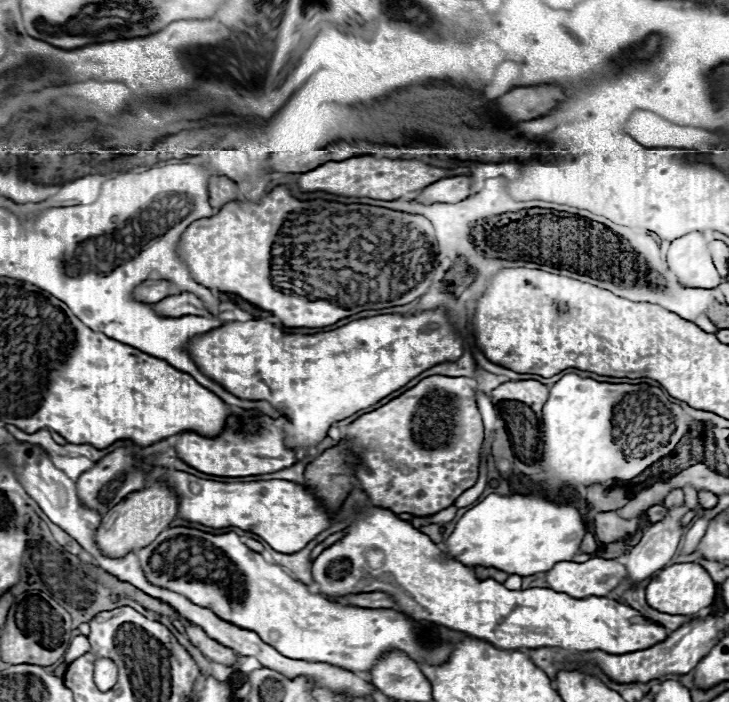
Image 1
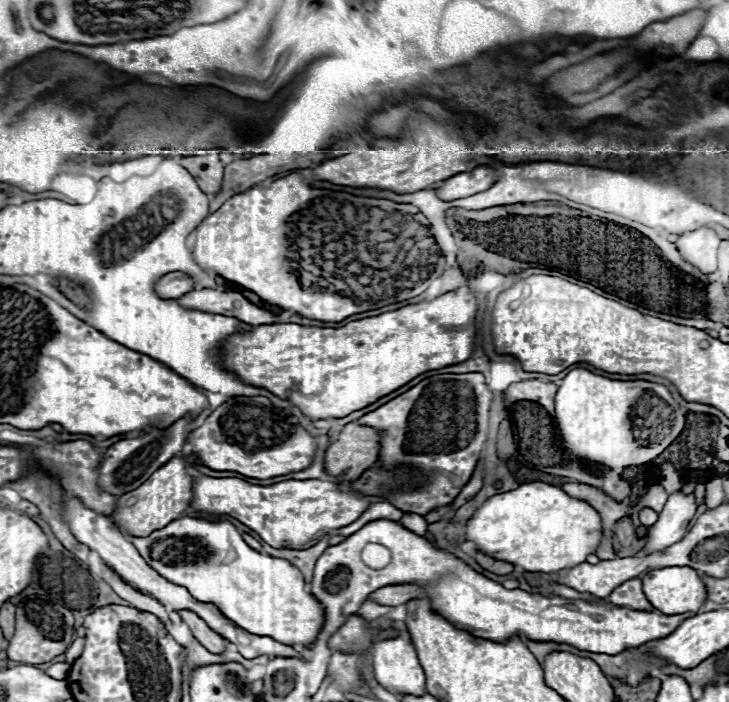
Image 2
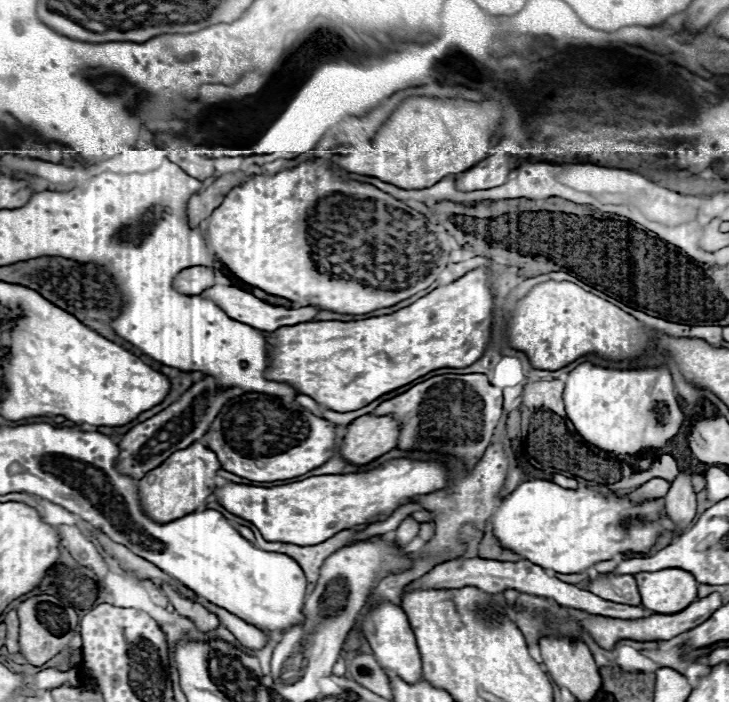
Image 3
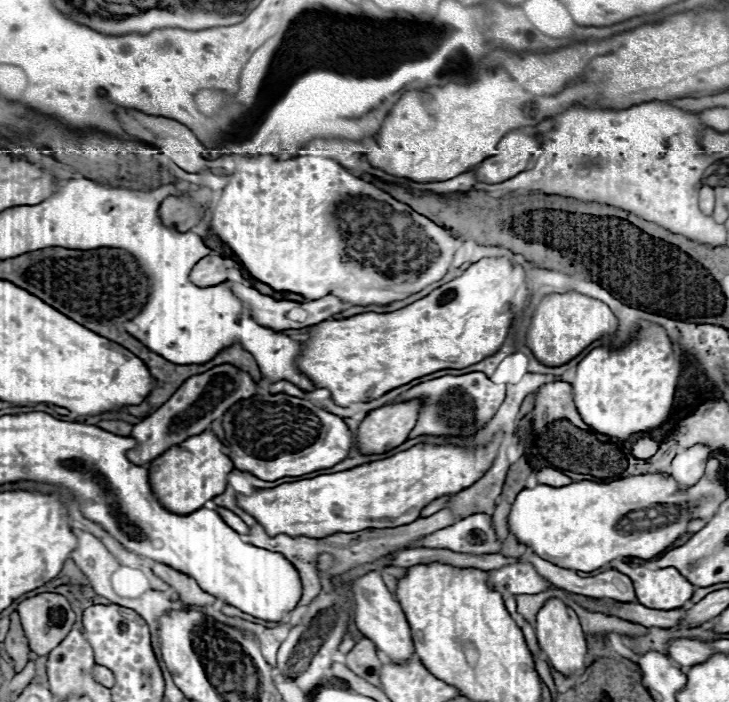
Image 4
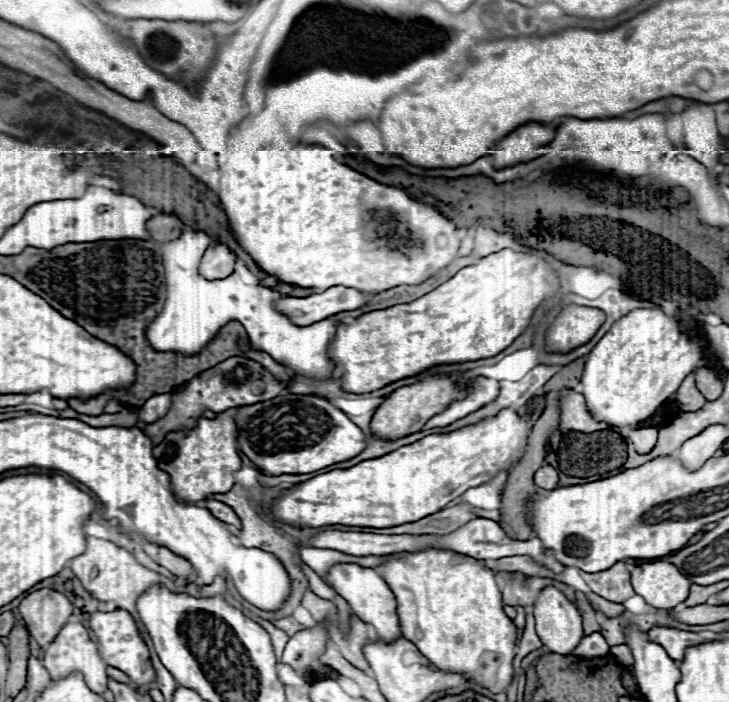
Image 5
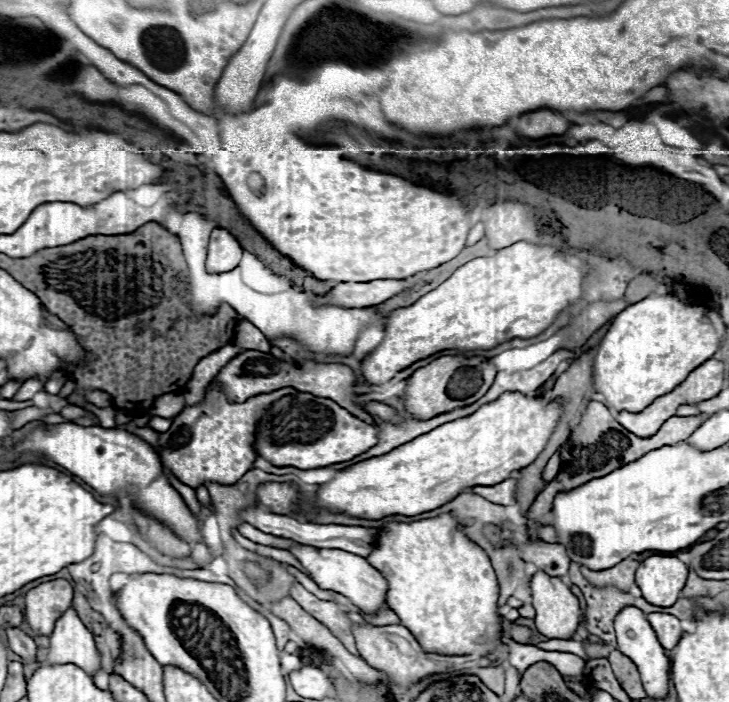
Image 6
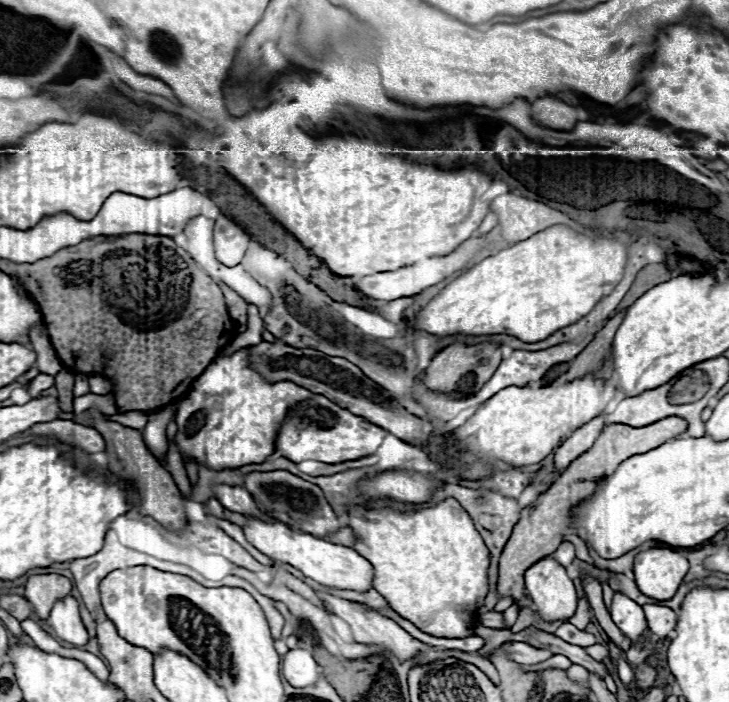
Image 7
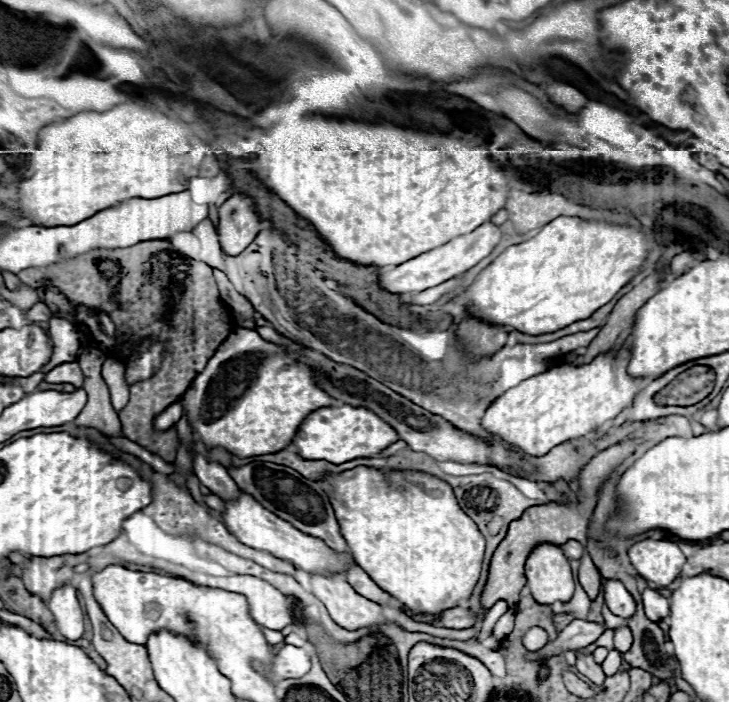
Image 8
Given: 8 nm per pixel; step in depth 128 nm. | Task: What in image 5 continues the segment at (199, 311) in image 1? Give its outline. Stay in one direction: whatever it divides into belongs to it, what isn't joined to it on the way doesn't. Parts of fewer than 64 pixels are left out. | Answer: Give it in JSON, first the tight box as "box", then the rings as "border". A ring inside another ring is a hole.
{"box":[276,286,372,326],"border":[[[334,286],[326,292],[312,294],[308,298],[280,298],[276,300],[276,310],[290,318],[292,324],[298,326],[310,326],[318,320],[330,318],[338,312],[350,312],[360,306],[364,306],[372,296],[364,296],[354,288]]]}

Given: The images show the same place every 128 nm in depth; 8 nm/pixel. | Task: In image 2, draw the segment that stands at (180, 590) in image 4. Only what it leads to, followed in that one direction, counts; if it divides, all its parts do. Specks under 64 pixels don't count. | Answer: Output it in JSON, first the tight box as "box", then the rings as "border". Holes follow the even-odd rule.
{"box":[178,610,226,654],"border":[[[180,610],[178,614],[180,614],[182,620],[188,624],[188,628],[190,628],[192,634],[194,634],[194,638],[196,638],[206,650],[210,650],[212,654],[222,654],[222,652],[224,652],[226,640],[224,640],[222,636],[218,636],[214,630],[210,630],[202,618],[198,618],[198,616],[196,616],[194,612],[190,612],[190,610]]]}

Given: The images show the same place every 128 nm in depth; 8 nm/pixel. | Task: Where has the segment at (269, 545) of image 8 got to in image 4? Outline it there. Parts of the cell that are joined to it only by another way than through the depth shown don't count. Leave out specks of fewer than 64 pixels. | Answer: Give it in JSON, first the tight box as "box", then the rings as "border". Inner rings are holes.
{"box":[352,570,414,664],"border":[[[380,570],[368,572],[366,576],[354,578],[352,580],[352,590],[354,590],[354,618],[356,618],[356,626],[358,630],[374,642],[374,646],[386,654],[394,664],[404,664],[414,656],[414,644],[412,644],[412,636],[410,636],[410,626],[408,620],[400,608],[400,604],[396,602],[396,598],[388,592],[388,588],[382,582]]]}

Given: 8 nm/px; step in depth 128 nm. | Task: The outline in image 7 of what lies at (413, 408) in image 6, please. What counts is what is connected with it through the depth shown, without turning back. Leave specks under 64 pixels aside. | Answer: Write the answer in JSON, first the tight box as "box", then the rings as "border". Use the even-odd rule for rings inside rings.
{"box":[424,342,502,394],"border":[[[454,342],[432,358],[430,366],[426,368],[424,386],[428,390],[448,394],[468,372],[474,372],[478,376],[478,386],[482,386],[496,372],[500,362],[502,354],[500,346],[496,344],[486,342],[478,346],[464,346]]]}

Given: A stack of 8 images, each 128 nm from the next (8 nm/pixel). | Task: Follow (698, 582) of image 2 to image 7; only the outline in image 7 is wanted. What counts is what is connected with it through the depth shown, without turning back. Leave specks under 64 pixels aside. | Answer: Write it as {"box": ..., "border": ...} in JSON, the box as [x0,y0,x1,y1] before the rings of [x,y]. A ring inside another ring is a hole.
{"box":[634,548,688,600],"border":[[[670,548],[640,552],[634,560],[634,576],[642,594],[654,600],[670,600],[688,572],[688,560]]]}

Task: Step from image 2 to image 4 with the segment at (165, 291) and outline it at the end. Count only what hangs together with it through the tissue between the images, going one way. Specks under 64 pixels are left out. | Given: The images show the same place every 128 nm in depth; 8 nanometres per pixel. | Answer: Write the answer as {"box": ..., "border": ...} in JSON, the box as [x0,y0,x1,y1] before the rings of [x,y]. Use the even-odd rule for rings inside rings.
{"box":[190,256,230,288],"border":[[[206,256],[202,258],[190,272],[190,282],[198,284],[200,288],[208,288],[214,284],[222,284],[226,280],[226,270],[228,270],[230,260],[222,256]]]}

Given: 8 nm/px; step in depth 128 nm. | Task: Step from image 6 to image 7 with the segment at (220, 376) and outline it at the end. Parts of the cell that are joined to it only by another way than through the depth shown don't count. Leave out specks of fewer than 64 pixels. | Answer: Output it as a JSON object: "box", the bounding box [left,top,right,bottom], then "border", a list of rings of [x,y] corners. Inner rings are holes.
{"box":[248,342,432,446],"border":[[[260,342],[252,348],[248,348],[250,352],[250,360],[248,364],[266,380],[266,382],[278,382],[278,380],[290,380],[302,388],[308,388],[314,394],[322,394],[328,400],[332,400],[334,404],[354,412],[356,416],[362,416],[366,420],[370,420],[372,424],[378,424],[380,428],[388,430],[390,434],[398,436],[400,440],[412,440],[412,438],[422,438],[422,442],[428,446],[432,444],[432,436],[424,436],[422,426],[424,420],[412,416],[410,412],[406,412],[406,408],[402,408],[400,404],[396,404],[396,400],[390,396],[390,392],[378,388],[376,382],[372,382],[370,378],[366,378],[362,374],[362,370],[354,364],[350,364],[344,358],[334,358],[334,356],[326,356],[318,350],[312,348],[292,348],[288,344],[276,342]]]}

